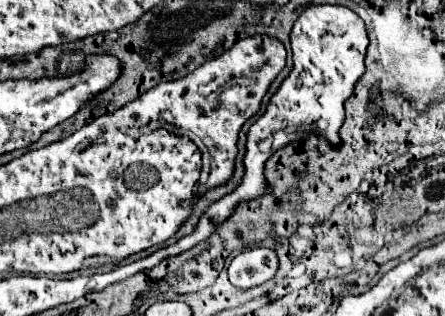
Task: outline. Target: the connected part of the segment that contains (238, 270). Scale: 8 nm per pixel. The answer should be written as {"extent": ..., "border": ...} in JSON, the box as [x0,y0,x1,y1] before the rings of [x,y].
{"extent":[228,248,278,290],"border":[[[252,248],[240,252],[228,266],[230,284],[238,290],[250,290],[274,278],[278,272],[278,254],[272,248]]]}

